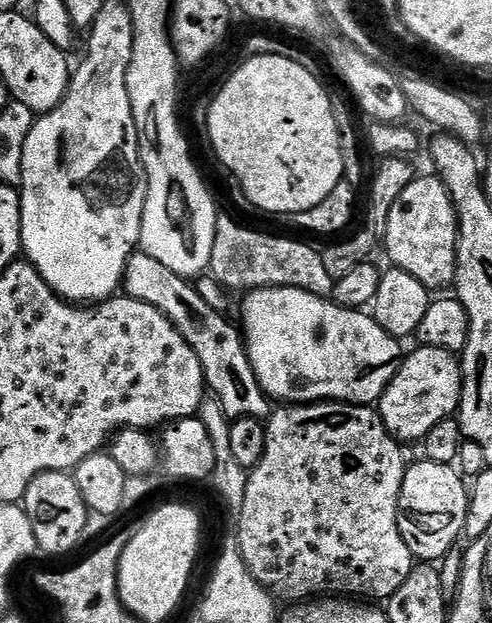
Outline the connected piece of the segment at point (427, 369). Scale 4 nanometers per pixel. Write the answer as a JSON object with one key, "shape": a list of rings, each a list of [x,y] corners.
{"shape":[[[420,344],[404,356],[397,375],[377,402],[379,418],[392,437],[400,443],[422,442],[437,427],[437,423],[454,418],[463,398],[463,366],[456,354],[441,347]]]}

